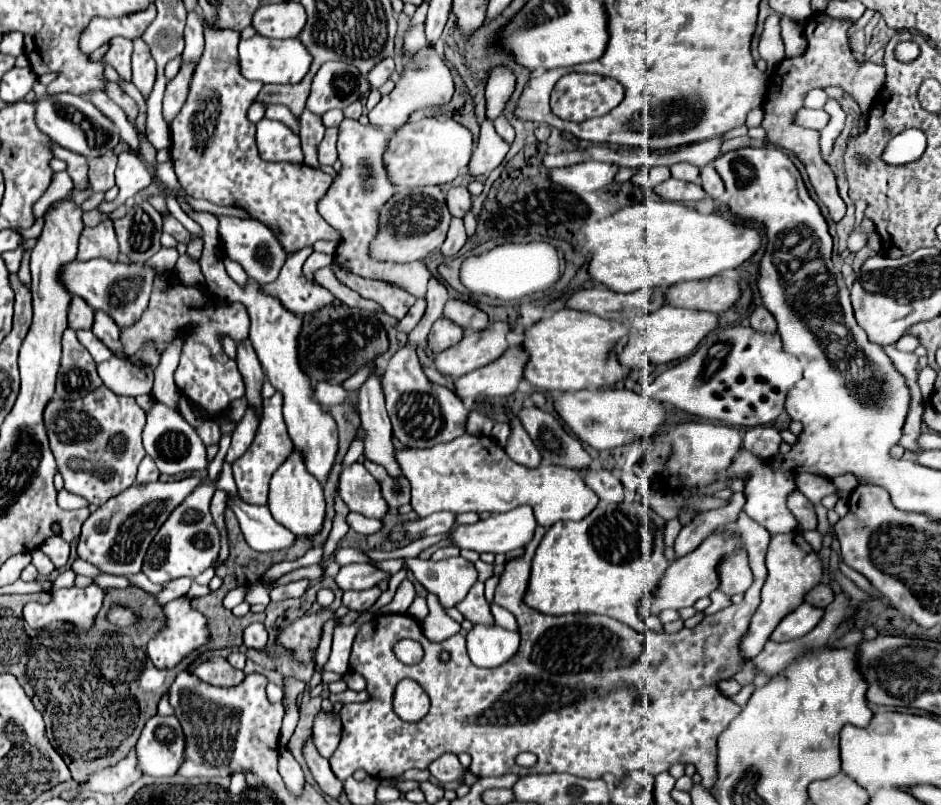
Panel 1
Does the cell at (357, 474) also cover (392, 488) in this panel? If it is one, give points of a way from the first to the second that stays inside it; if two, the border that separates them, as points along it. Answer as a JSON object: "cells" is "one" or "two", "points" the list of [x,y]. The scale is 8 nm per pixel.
{"cells":"two","points":[[363,463],[367,471],[379,482],[383,499],[385,499],[389,507]]}

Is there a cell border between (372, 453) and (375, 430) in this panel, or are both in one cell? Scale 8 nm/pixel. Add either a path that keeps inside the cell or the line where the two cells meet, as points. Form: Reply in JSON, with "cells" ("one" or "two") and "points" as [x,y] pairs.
{"cells":"one","points":[[376,442]]}

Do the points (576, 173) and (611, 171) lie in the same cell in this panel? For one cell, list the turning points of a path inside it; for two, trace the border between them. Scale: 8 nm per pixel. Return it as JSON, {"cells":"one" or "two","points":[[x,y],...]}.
{"cells":"one","points":[[594,169]]}

